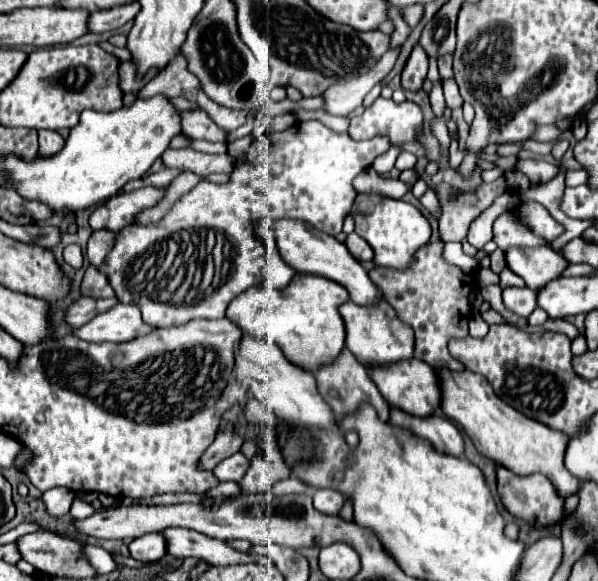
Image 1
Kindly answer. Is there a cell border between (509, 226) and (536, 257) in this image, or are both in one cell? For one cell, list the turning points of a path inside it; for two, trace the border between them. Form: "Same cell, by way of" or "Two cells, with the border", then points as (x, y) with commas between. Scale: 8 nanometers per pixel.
Two cells, with the border (504, 253), (507, 252), (507, 250), (515, 249), (516, 247), (531, 249), (547, 245), (548, 243)

